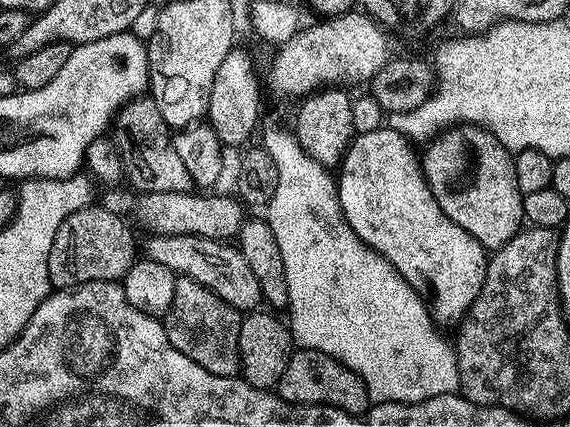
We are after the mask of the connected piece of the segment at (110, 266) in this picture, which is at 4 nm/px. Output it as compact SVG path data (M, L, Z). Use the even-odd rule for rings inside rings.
M96 205L81 208L67 217L57 229L51 252L48 253L51 288L69 289L92 281L122 280L131 265L136 262L135 228L127 223L116 212Z

